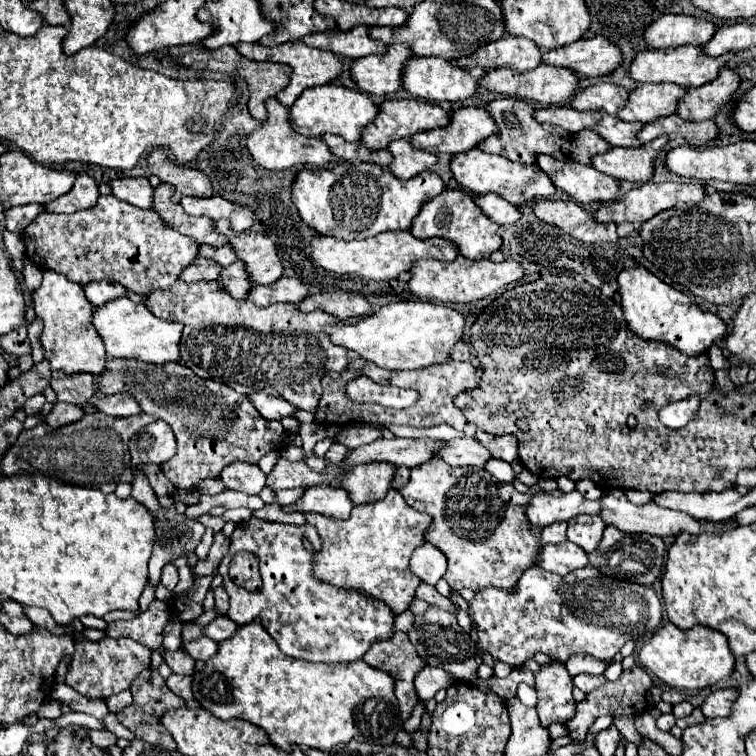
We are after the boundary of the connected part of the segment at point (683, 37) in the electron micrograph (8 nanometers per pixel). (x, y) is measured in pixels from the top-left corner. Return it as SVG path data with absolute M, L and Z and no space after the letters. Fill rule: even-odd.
M663 15L653 21L643 39L651 49L667 49L679 45L705 45L715 33L715 25L701 17L689 15Z

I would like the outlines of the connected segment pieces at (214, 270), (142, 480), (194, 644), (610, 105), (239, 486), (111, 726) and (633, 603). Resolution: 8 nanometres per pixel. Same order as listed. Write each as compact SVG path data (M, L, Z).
M197 257L179 275L179 279L185 281L185 283L191 283L191 281L215 281L217 277L219 277L219 265L215 261L211 261L211 259L203 259L203 257Z
M133 471L133 483L131 485L133 485L133 493L131 493L133 499L143 503L151 513L157 513L157 509L161 509L161 505L159 505L157 497L155 497L147 477L141 471Z
M197 637L197 639L189 641L189 643L183 643L181 649L195 661L207 661L207 659L211 659L215 655L217 643L211 641L209 637Z
M597 83L577 91L573 95L571 107L577 111L607 111L609 115L617 115L617 111L625 105L627 95L627 89L613 83Z
M233 461L231 465L223 467L221 481L227 489L243 491L249 495L259 495L259 491L265 487L265 473L247 461Z
M109 713L102 721L105 729L115 734L118 738L125 738L132 741L135 736L131 731L119 723L115 713Z
M585 565L583 569L575 569L573 573L563 577L547 573L539 567L529 567L511 591L497 587L479 589L473 601L469 601L467 615L471 617L471 623L477 629L477 645L481 651L489 653L495 661L507 663L511 667L521 667L525 661L533 659L535 653L545 653L561 663L565 663L571 655L577 653L591 655L595 659L613 659L613 655L619 653L619 649L629 639L643 645L645 637L651 637L651 633L659 629L661 611L661 601L651 587L617 581L601 575L591 565Z

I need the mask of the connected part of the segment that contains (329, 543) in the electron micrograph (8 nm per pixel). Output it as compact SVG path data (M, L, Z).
M389 489L387 497L381 501L353 507L347 521L335 521L313 513L309 515L309 525L317 527L323 541L313 557L313 577L335 587L359 591L371 599L381 599L399 615L409 607L421 583L407 565L413 549L423 545L423 533L429 523L431 517L415 513L395 489Z

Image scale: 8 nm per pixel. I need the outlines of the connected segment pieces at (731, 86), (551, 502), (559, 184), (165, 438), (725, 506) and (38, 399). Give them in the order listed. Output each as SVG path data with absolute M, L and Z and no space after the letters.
M723 67L719 71L719 77L707 85L701 87L691 87L685 91L685 95L677 103L677 115L681 119L691 119L691 121L703 121L703 119L713 119L719 109L723 109L731 95L737 91L741 79L735 71Z
M537 491L527 505L527 519L533 527L547 527L557 521L569 521L575 515L599 513L599 501L587 501L579 491L563 493L561 497L551 497L545 491Z
M547 155L535 157L535 163L551 177L557 189L567 193L577 203L611 201L619 191L619 181L593 169L591 165L579 165L571 159L555 161Z
M159 419L139 429L139 433L131 437L129 453L131 453L133 465L141 465L141 463L161 465L177 453L175 435L171 433L171 427Z
M727 489L721 493L679 493L667 491L655 495L655 503L667 509L683 511L693 519L703 521L727 521L741 509L754 506L753 497L737 493L737 489Z
M39 393L39 395L31 397L31 399L27 399L25 405L23 405L23 409L25 409L27 415L39 415L39 409L43 407L43 403L45 403L45 395Z

